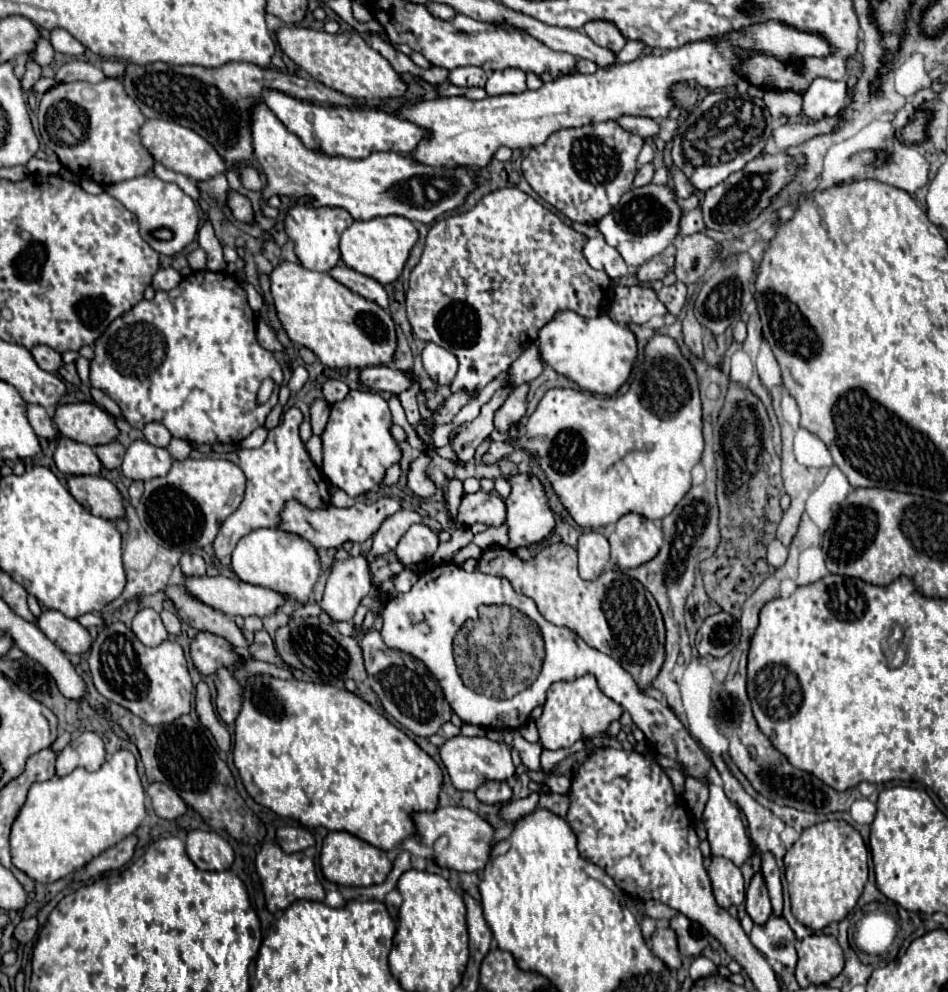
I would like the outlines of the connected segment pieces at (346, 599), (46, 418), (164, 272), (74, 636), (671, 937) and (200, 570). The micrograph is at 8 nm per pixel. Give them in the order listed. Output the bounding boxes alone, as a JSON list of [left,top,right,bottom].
[[320,554,372,620],[26,404,56,438],[152,266,182,290],[36,610,90,654],[652,926,682,972],[180,554,206,578]]

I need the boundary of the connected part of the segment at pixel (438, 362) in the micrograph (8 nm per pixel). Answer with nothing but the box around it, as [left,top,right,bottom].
[422,342,458,386]

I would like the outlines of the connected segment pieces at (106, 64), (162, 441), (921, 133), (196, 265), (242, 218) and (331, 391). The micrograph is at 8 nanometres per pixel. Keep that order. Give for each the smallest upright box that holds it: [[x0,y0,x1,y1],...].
[[100,60,124,78],[142,422,172,448],[902,112,928,142],[188,248,206,270],[226,190,254,224],[322,380,348,404]]

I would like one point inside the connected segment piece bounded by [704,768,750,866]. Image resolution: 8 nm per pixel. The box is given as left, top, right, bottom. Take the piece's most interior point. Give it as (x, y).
(726, 831)

